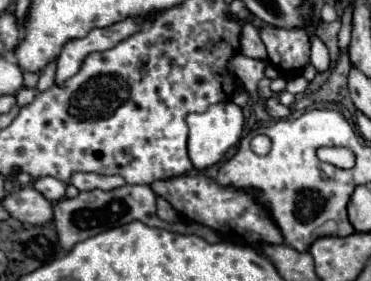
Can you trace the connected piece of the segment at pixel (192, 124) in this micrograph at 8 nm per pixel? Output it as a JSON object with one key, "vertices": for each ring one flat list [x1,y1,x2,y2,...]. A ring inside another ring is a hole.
{"vertices":[[221,102,215,106,209,106,205,114,189,114,187,126,189,126,189,138,187,138,187,154,197,170,205,170,213,164,217,164,225,152,235,146,241,140,243,132,243,112,233,102]]}

